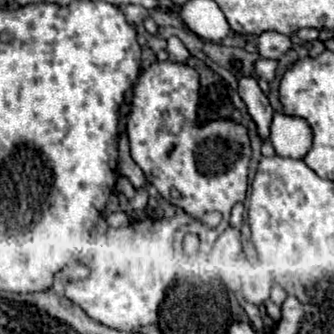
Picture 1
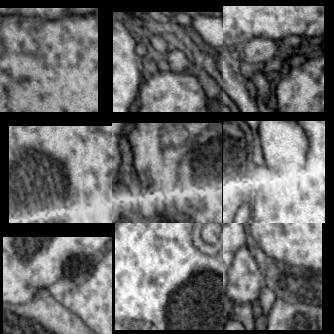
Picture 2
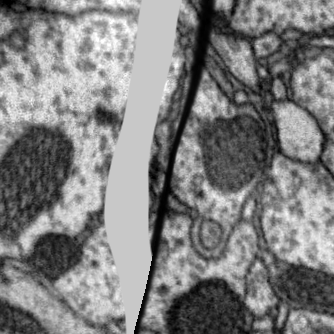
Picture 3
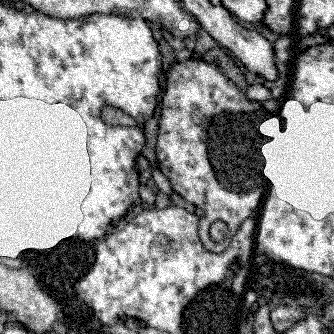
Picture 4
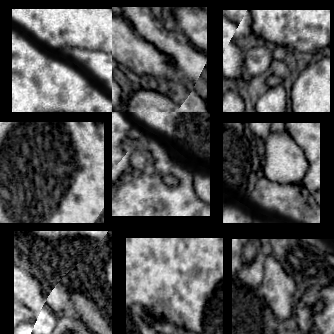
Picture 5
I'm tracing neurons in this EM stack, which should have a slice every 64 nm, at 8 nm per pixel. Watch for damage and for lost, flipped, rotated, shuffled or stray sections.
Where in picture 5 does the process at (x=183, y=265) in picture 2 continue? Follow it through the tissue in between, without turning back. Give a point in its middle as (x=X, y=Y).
(x=173, y=260)

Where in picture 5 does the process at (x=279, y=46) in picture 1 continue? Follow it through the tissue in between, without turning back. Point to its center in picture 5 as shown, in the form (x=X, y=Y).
(x=257, y=61)

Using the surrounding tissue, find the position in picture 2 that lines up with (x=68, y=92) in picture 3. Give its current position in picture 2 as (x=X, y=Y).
(x=42, y=101)

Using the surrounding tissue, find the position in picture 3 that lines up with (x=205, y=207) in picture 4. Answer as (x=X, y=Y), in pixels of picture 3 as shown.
(x=197, y=207)

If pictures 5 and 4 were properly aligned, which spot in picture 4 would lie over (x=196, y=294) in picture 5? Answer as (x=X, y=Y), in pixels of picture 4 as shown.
(x=180, y=304)

